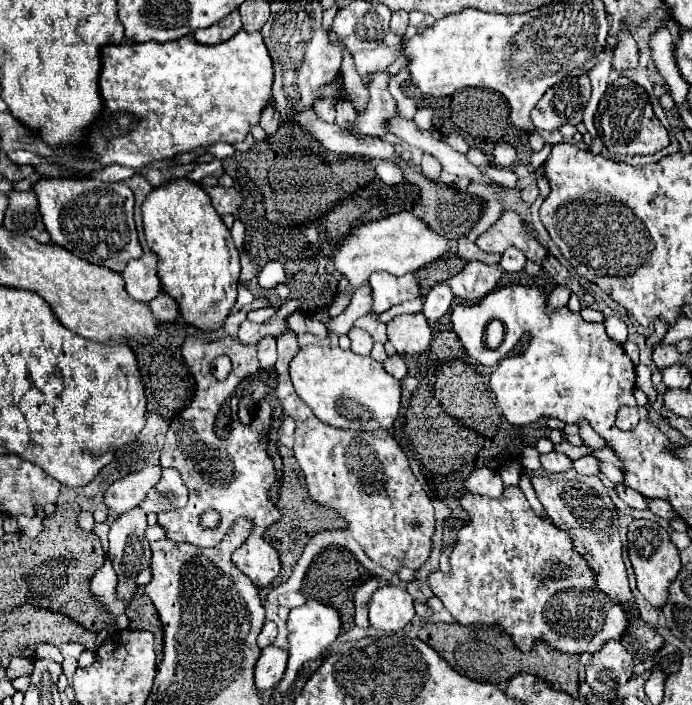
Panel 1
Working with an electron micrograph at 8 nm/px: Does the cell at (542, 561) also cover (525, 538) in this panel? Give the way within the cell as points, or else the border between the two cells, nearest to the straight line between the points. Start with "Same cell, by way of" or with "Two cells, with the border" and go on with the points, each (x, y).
Same cell, by way of (536, 563)

